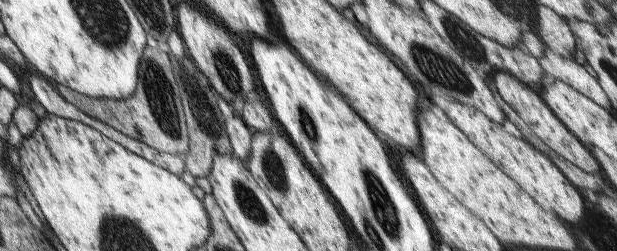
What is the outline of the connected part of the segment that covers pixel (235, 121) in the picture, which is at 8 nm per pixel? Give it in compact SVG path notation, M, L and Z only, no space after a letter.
M219 100L219 110L225 118L225 128L227 128L227 136L229 136L229 142L231 142L231 148L233 148L233 156L239 158L241 162L243 160L249 160L249 152L251 152L251 130L249 126L243 122L241 116L235 116L225 100Z

